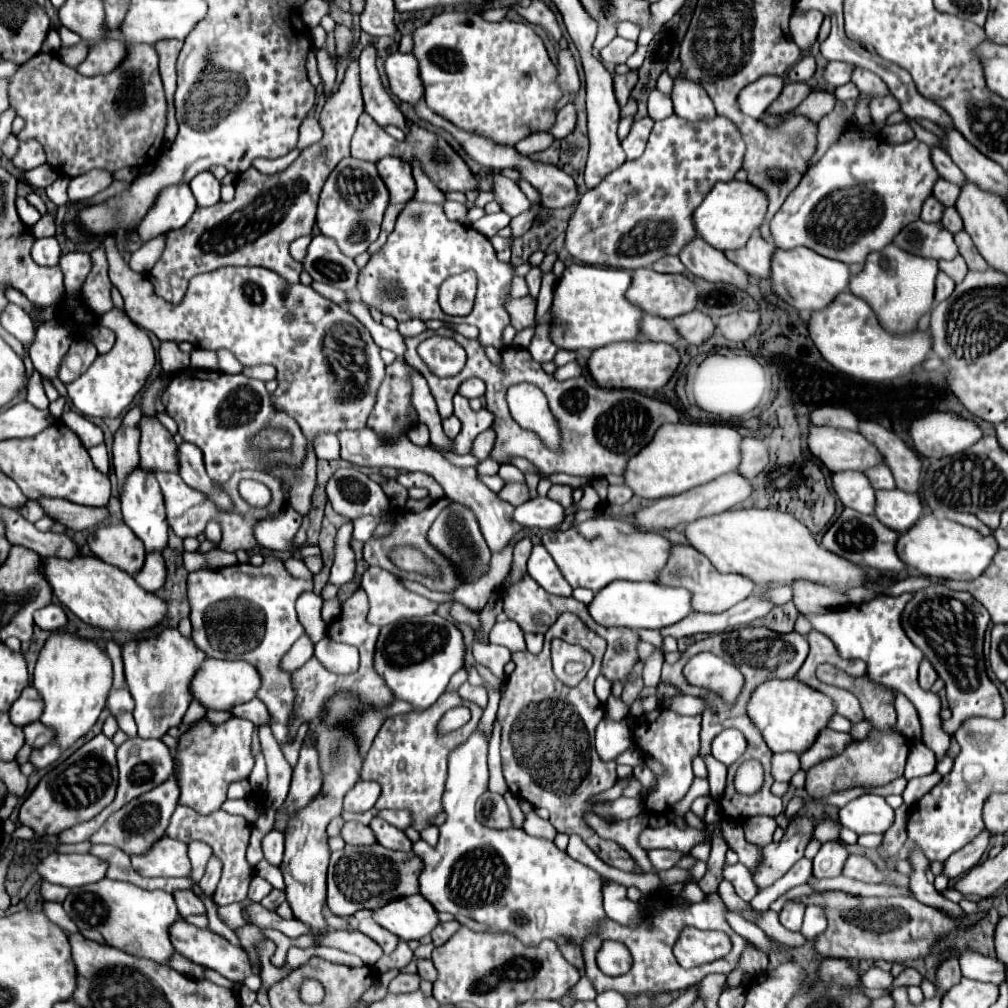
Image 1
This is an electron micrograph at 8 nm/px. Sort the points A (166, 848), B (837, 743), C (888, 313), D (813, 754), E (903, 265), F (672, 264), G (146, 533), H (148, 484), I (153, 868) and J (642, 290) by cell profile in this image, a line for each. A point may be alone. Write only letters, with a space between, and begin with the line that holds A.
A I
B D
C E
F
G H
J

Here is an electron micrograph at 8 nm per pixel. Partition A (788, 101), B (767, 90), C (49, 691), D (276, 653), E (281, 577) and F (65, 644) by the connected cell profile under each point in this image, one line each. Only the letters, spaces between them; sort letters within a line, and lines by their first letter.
A
B
C F
D E

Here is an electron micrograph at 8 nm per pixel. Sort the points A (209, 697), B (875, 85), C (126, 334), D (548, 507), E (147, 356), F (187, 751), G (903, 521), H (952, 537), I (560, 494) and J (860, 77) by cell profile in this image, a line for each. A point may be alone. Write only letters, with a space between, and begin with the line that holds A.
A
B J
C E
D
F
G
H
I

